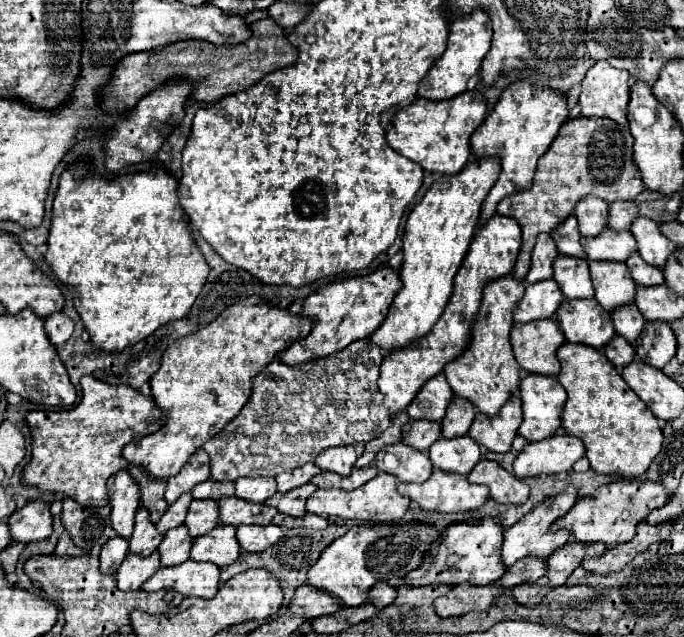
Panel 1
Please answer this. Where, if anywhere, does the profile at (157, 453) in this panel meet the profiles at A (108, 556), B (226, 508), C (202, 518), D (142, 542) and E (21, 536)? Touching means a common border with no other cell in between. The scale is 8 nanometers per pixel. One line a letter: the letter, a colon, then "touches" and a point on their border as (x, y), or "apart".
A: apart
B: apart
C: apart
D: apart
E: apart

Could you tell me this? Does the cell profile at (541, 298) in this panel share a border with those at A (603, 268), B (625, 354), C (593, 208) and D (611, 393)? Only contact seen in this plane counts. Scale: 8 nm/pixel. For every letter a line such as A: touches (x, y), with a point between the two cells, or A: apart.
A: apart
B: apart
C: apart
D: apart

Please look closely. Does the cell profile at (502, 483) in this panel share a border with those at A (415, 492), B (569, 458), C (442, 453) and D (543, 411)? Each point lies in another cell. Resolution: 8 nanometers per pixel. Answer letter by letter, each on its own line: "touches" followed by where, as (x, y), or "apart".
A: touches (479, 484)
B: touches (517, 476)
C: touches (474, 466)
D: apart

